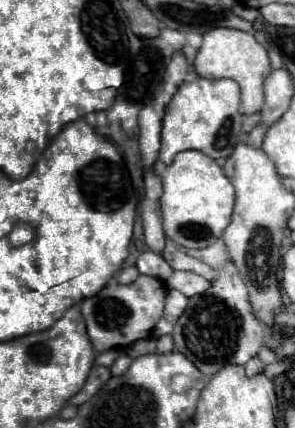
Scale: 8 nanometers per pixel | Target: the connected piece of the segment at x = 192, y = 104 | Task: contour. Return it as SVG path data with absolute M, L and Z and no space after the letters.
M198 77L196 81L182 83L178 93L170 101L170 109L164 115L162 121L162 147L160 147L160 161L170 165L174 155L186 149L198 149L204 155L210 155L212 159L218 157L230 157L234 147L240 141L240 131L242 131L242 115L238 111L240 105L240 87L234 79L202 79Z

